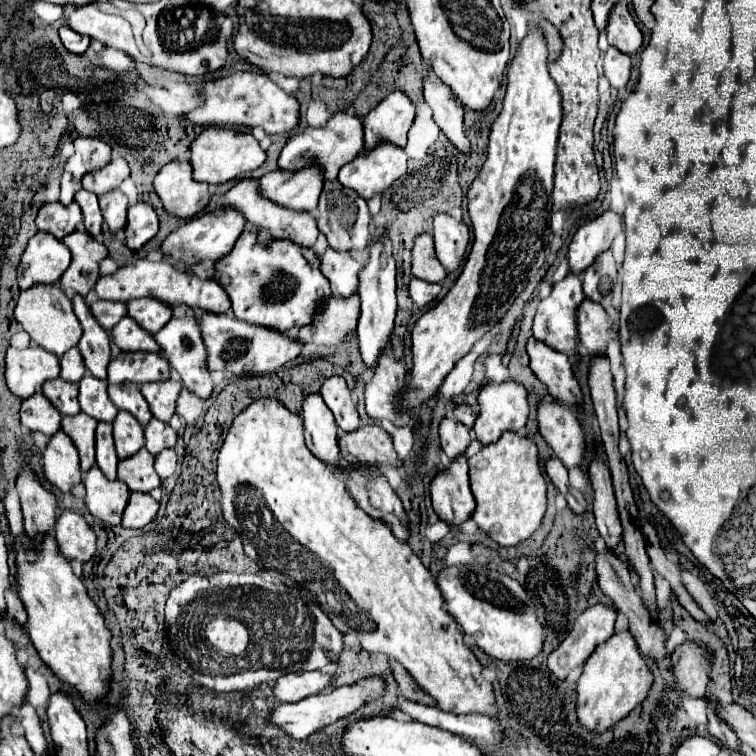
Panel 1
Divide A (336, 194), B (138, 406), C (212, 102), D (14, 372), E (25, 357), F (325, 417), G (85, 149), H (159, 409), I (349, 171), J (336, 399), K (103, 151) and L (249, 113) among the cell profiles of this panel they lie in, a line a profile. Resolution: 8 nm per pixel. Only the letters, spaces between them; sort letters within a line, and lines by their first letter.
A
B
C L
D E
F
G K
H
I
J

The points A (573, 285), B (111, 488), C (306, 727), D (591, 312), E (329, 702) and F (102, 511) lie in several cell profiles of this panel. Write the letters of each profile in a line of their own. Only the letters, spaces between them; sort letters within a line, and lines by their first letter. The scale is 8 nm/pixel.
A
B F
C E
D

